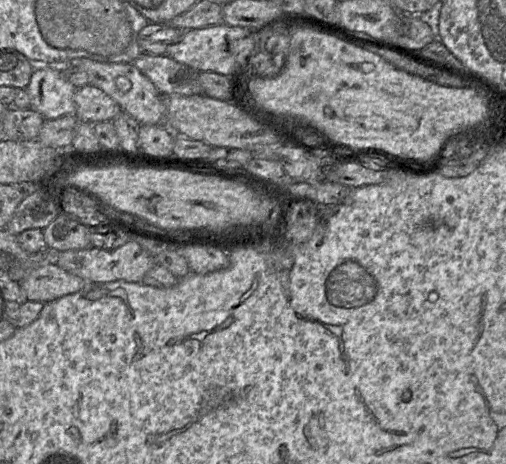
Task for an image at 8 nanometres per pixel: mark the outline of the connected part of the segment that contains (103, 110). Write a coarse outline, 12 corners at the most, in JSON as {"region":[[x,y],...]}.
{"region":[[93,85],[74,93],[79,121],[111,121],[120,105]]}

